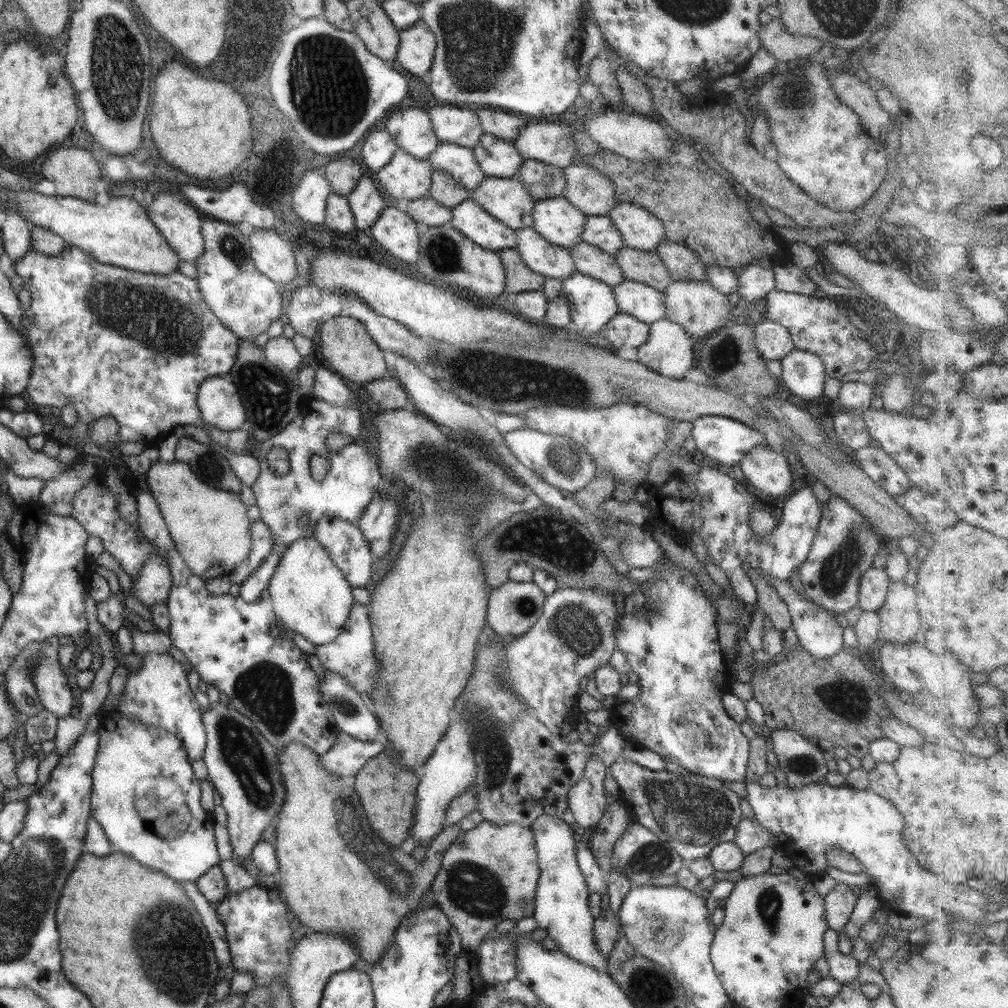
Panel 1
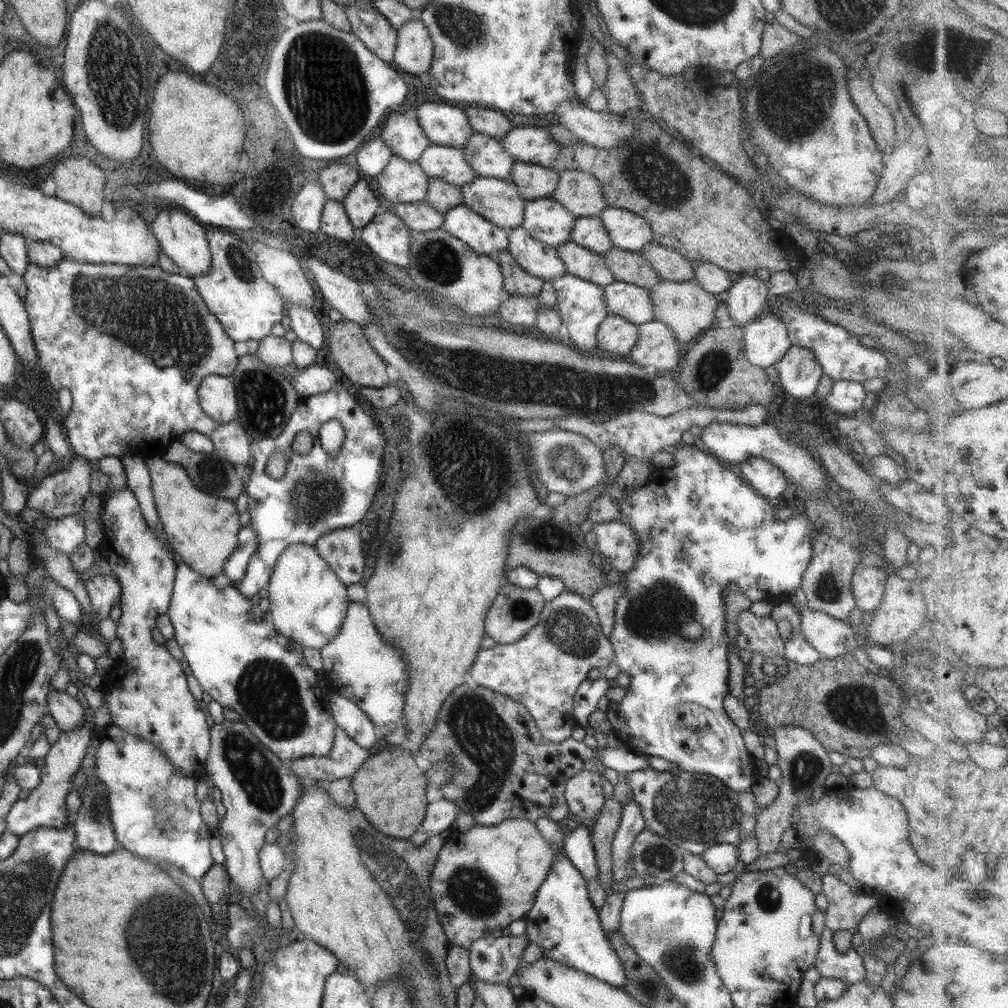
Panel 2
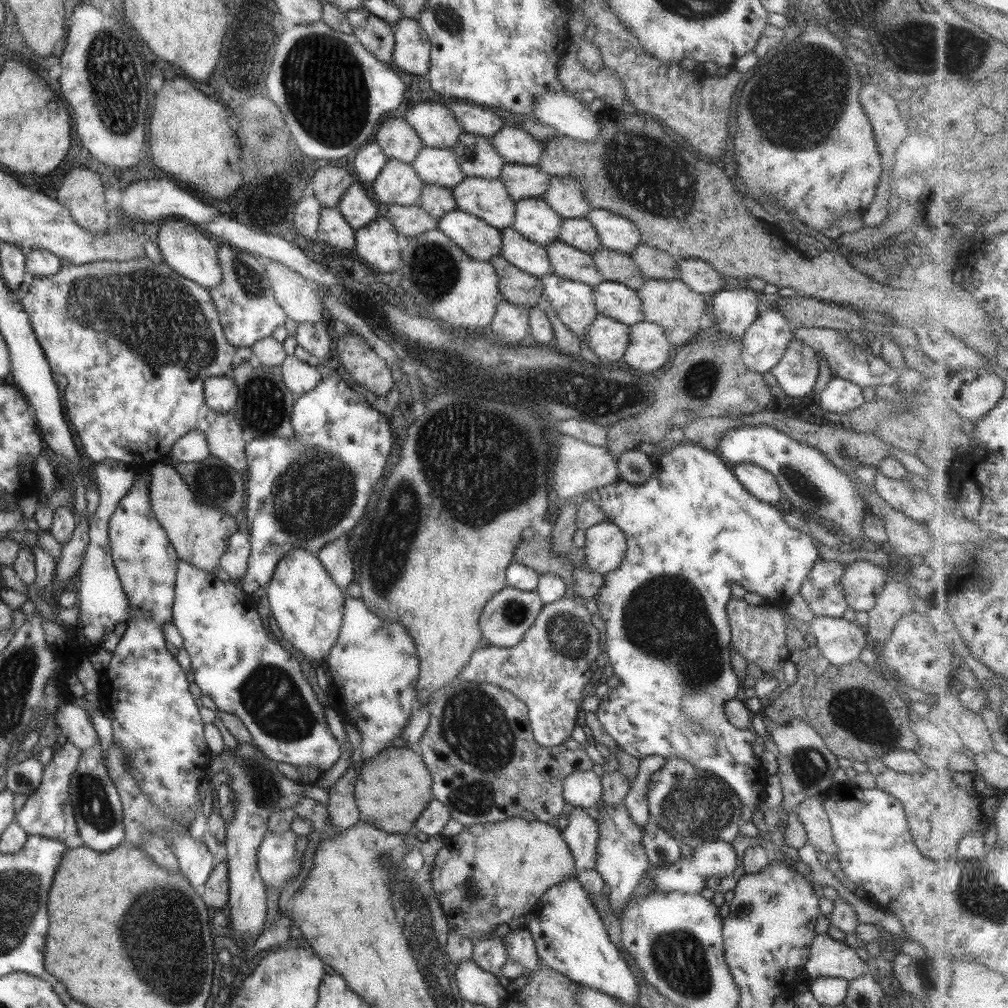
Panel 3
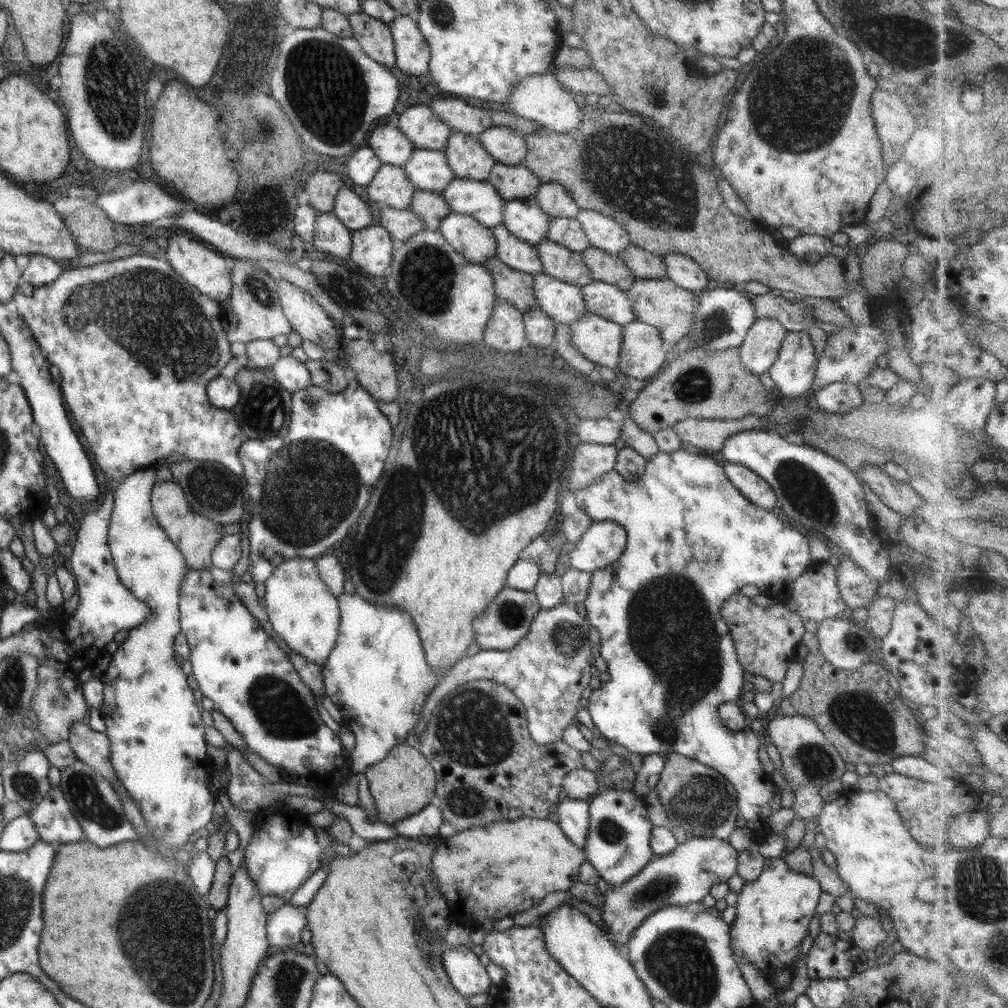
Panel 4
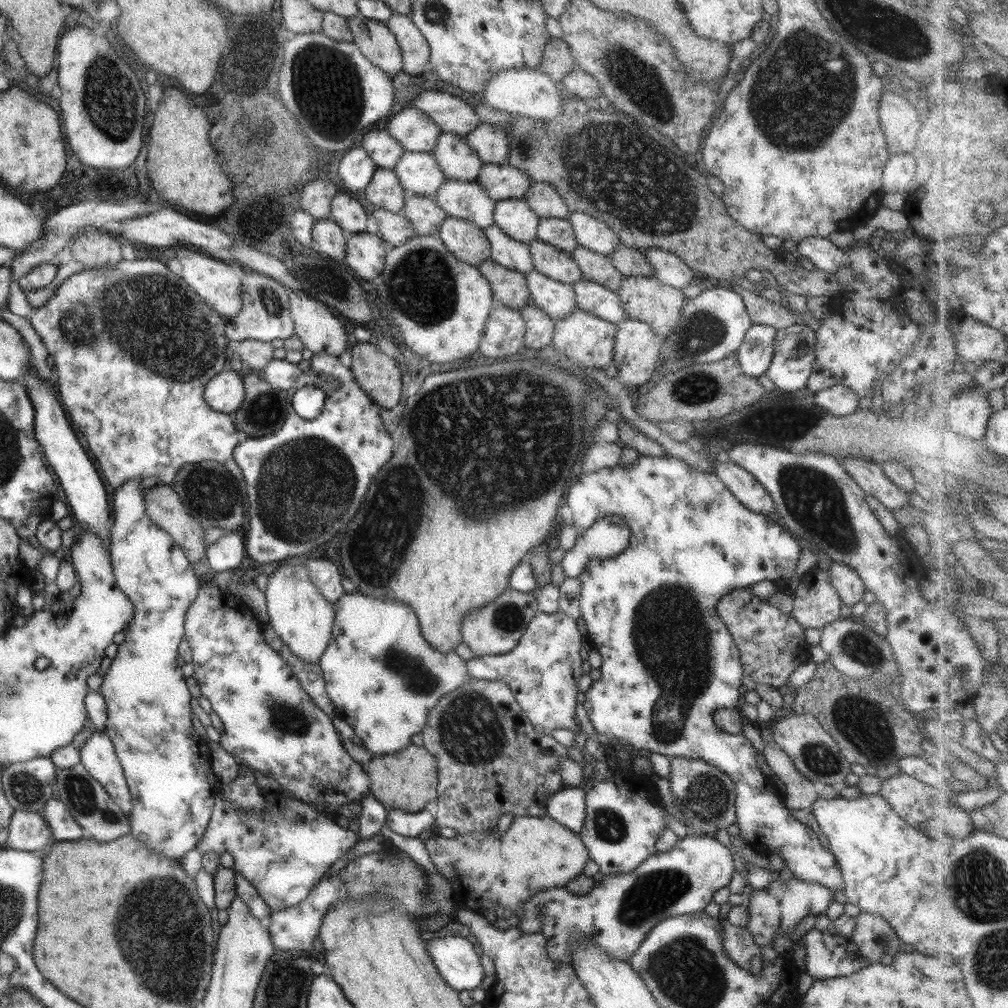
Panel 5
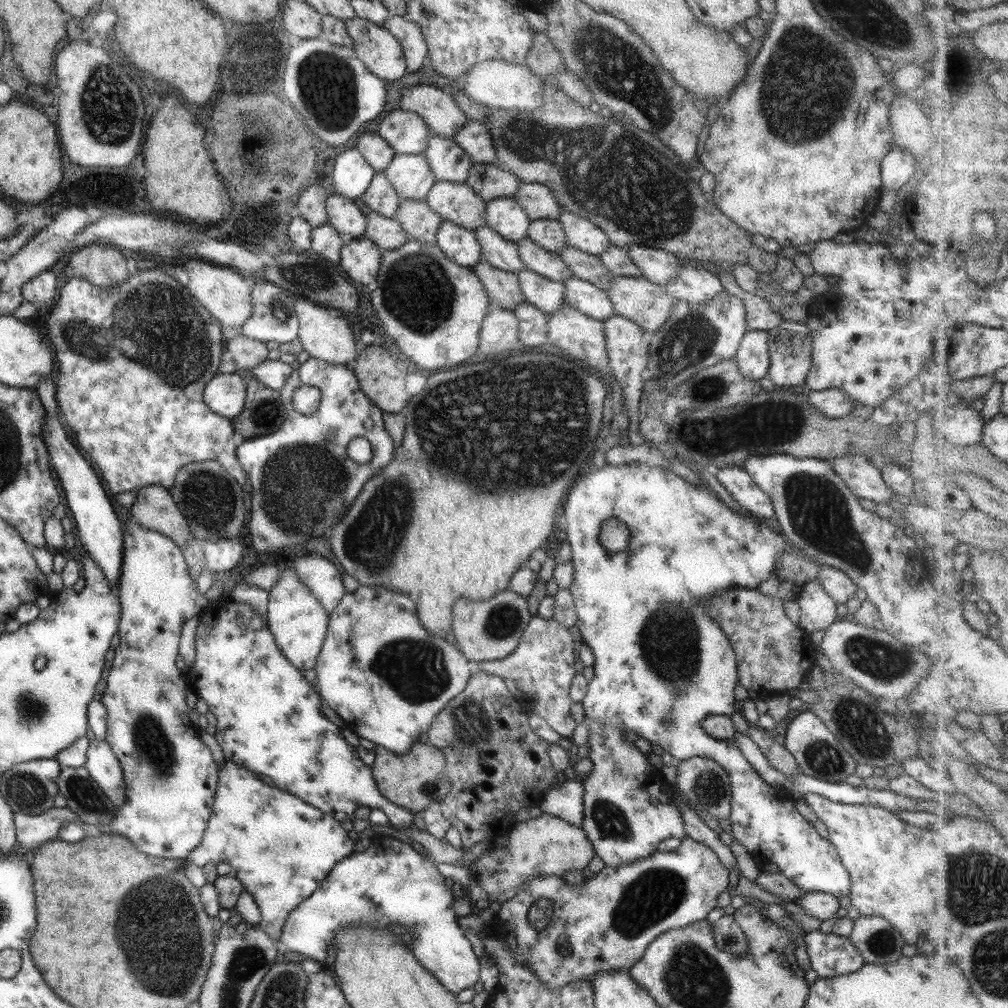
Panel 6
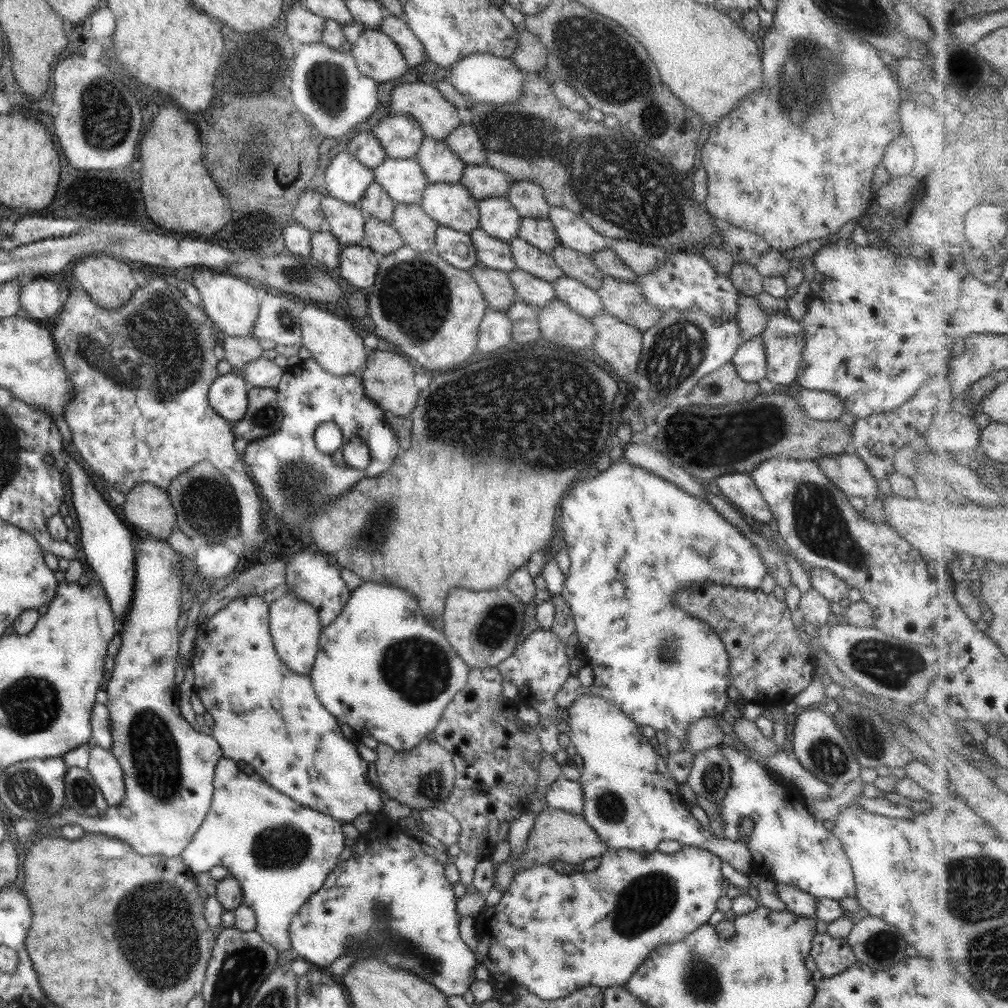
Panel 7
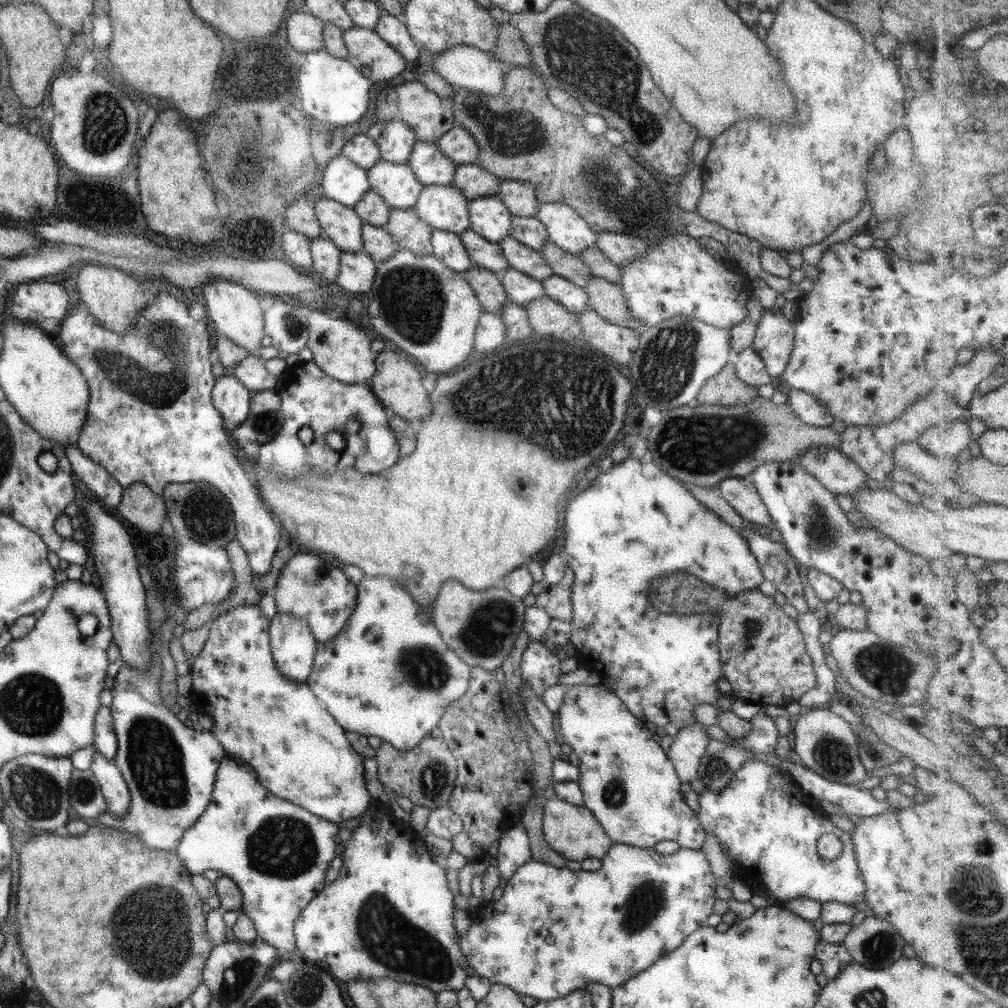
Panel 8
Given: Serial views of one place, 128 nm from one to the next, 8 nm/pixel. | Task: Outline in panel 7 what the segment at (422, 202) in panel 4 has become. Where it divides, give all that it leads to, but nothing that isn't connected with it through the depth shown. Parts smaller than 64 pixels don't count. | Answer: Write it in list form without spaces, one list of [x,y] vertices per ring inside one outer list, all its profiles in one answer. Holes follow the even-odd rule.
[[[395,203],[389,225],[401,236],[404,245],[414,252],[435,251],[438,225],[421,211],[419,203]]]

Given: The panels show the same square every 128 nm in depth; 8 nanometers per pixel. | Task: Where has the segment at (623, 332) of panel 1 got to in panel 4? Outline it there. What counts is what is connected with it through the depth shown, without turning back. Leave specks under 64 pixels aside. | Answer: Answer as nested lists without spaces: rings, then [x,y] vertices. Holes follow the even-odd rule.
[[[585,312],[576,322],[568,325],[570,329],[571,346],[579,350],[589,362],[616,370],[619,362],[619,351],[622,343],[622,328],[613,322],[604,320],[601,316]]]

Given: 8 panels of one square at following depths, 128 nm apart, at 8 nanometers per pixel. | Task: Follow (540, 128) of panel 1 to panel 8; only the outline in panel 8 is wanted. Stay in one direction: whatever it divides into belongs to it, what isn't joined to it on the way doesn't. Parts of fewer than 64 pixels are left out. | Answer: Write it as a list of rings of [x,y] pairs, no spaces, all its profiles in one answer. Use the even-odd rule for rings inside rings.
[[[452,126],[436,141],[439,152],[456,165],[476,164],[479,150],[477,143],[461,126]]]

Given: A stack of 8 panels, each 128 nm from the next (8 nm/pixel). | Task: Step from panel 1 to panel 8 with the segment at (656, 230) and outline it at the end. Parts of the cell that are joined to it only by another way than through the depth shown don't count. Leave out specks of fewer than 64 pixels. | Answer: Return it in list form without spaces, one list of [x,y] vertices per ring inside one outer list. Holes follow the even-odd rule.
[[[539,203],[534,218],[547,231],[548,240],[571,255],[578,256],[587,247],[594,247],[596,233],[565,204]]]

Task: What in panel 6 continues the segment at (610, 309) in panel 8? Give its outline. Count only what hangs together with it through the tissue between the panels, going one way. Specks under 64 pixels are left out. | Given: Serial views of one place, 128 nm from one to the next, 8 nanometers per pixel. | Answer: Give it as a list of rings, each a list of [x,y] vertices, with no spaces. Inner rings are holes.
[[[614,275],[606,294],[615,315],[627,318],[647,335],[652,335],[669,317],[675,300],[657,284],[641,277]]]

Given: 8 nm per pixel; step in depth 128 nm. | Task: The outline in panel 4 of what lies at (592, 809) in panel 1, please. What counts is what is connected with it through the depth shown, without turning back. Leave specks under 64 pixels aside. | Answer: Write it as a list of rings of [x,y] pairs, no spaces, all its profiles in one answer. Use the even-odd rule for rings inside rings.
[[[581,768],[571,769],[563,775],[562,794],[571,800],[589,801],[598,792],[599,773]]]

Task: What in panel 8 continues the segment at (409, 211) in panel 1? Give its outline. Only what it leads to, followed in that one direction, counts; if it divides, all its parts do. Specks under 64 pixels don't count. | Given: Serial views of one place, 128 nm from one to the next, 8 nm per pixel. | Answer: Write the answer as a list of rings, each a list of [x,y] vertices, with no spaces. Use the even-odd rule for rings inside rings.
[[[366,223],[361,226],[361,240],[361,252],[375,264],[391,259],[401,250],[385,229]]]

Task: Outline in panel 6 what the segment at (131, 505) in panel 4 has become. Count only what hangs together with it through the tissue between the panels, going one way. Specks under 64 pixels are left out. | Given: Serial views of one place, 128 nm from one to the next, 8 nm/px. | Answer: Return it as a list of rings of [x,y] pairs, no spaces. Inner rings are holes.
[[[133,516],[127,518],[125,521],[125,528],[123,531],[123,548],[121,548],[121,572],[119,572],[119,582],[115,586],[116,595],[120,604],[120,618],[118,630],[116,634],[119,637],[118,646],[114,648],[114,658],[111,660],[112,667],[106,676],[106,679],[101,684],[100,702],[106,708],[106,734],[104,736],[105,742],[109,744],[113,754],[120,762],[122,776],[125,783],[125,799],[123,805],[117,807],[116,814],[113,821],[107,825],[107,828],[98,828],[101,832],[111,833],[112,835],[120,835],[133,844],[139,852],[154,857],[164,859],[185,859],[187,853],[195,848],[199,841],[203,838],[209,815],[211,814],[211,805],[213,803],[213,796],[216,790],[218,766],[211,757],[211,752],[207,746],[199,739],[197,727],[193,726],[187,717],[187,705],[185,703],[185,692],[188,687],[186,677],[181,676],[180,671],[175,666],[175,658],[178,655],[178,644],[181,636],[181,630],[184,628],[186,622],[191,617],[197,616],[198,612],[203,607],[207,606],[207,600],[204,594],[197,592],[197,582],[189,576],[187,572],[187,564],[181,554],[181,550],[170,538],[163,536],[153,530],[149,530],[141,524],[137,524],[133,520]]]

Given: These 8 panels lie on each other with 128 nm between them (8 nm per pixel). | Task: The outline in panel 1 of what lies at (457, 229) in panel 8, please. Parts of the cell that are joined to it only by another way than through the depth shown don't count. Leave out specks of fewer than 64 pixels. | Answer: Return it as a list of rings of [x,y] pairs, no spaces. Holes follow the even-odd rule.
[[[485,177],[478,188],[469,192],[468,199],[514,232],[531,227],[531,210],[535,201],[515,178]]]

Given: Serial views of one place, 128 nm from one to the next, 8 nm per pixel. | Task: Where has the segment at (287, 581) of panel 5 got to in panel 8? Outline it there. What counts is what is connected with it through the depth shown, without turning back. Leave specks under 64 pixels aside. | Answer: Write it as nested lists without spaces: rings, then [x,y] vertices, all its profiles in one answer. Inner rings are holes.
[[[275,612],[268,626],[270,654],[278,674],[290,682],[305,683],[312,671],[312,663],[316,649],[316,640],[301,618],[293,614]]]

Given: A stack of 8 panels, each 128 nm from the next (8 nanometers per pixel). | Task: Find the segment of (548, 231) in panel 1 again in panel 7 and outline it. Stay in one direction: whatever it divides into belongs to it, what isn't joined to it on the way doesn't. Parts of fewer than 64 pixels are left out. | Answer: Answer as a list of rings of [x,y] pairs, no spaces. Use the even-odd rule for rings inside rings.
[[[504,197],[478,201],[476,208],[479,230],[503,243],[517,236],[520,217]]]

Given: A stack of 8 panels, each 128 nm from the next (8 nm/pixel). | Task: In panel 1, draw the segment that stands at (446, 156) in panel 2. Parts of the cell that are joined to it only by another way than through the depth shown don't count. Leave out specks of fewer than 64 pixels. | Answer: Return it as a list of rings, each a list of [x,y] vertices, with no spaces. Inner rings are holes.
[[[439,142],[435,150],[426,158],[431,164],[432,171],[445,172],[459,187],[471,192],[484,180],[480,172],[473,150],[451,144]]]

